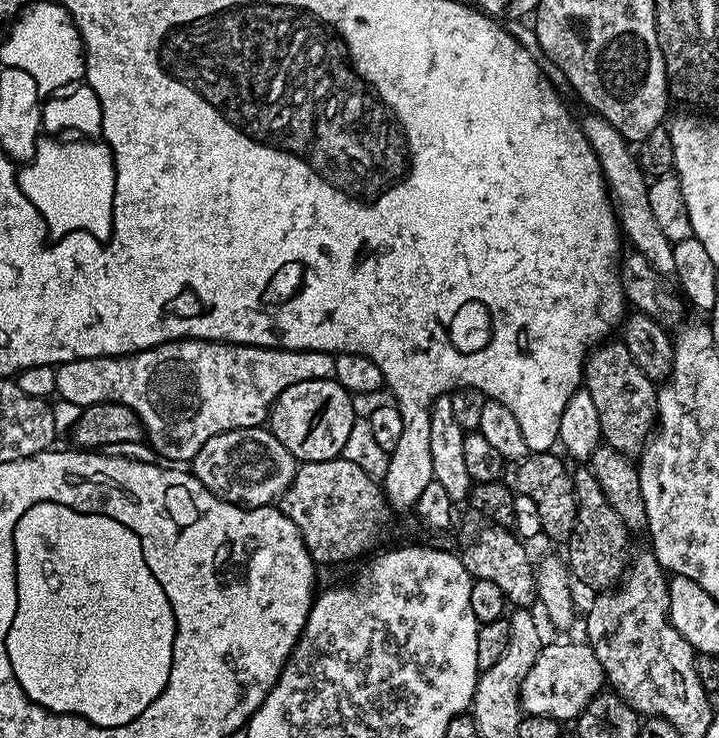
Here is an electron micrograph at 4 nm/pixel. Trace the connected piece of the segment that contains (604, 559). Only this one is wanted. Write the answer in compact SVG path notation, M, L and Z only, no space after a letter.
M580 466L577 472L571 473L573 492L576 495L576 521L572 527L572 533L568 535L566 547L568 547L568 556L566 563L570 569L571 575L577 581L580 580L588 588L593 590L611 589L613 585L621 579L625 569L630 563L630 551L628 552L628 540L630 532L624 526L622 518L614 510L614 506L609 504L606 496L602 492L602 487L598 484L591 469L588 466Z

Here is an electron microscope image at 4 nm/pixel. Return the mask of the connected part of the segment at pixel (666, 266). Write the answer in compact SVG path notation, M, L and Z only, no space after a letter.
M588 114L588 117L582 120L582 134L590 142L598 167L604 171L604 182L612 197L616 219L620 221L623 239L627 243L629 240L633 244L631 247L648 258L661 274L671 273L674 266L673 243L662 234L661 227L650 210L650 201L647 197L650 184L636 160L635 151L630 147L629 141L624 139L624 135L618 129L610 126L610 122L595 114Z

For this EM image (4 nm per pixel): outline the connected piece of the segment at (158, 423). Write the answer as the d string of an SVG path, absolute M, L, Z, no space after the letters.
M172 339L168 344L150 346L144 352L65 360L56 368L56 396L74 402L81 410L98 402L122 402L138 414L147 443L157 457L165 456L168 462L191 462L210 438L239 428L261 427L272 411L272 403L286 386L307 380L327 380L334 370L334 359L327 352L291 352L285 348L258 348L218 340Z

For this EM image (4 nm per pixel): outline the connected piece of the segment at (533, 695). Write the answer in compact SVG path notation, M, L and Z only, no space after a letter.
M587 642L581 644L548 644L540 649L534 666L527 671L520 684L521 711L531 716L545 716L559 722L575 721L587 704L601 695L600 687L605 687L606 679L602 664L595 657L595 652Z

